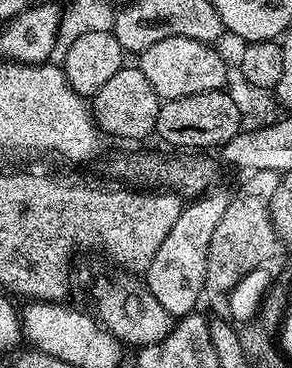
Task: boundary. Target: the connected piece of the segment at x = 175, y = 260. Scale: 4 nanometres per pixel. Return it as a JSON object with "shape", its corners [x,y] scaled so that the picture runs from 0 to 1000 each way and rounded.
{"shape":[[[736,505],[716,522],[695,522],[688,533],[654,541],[627,563],[616,592],[603,592],[603,614],[589,614],[575,647],[562,647],[548,679],[534,679],[534,701],[521,701],[521,712],[497,734],[497,791],[514,793],[521,810],[534,810],[534,821],[548,821],[548,832],[562,832],[562,842],[575,842],[575,853],[589,861],[620,864],[654,856],[675,840],[664,834],[675,832],[678,813],[699,804],[705,793],[712,658],[726,658],[726,633],[736,630],[740,611],[753,603],[753,590],[767,584],[767,571],[781,571],[788,535],[791,524],[784,519],[771,522],[757,505]]]}

